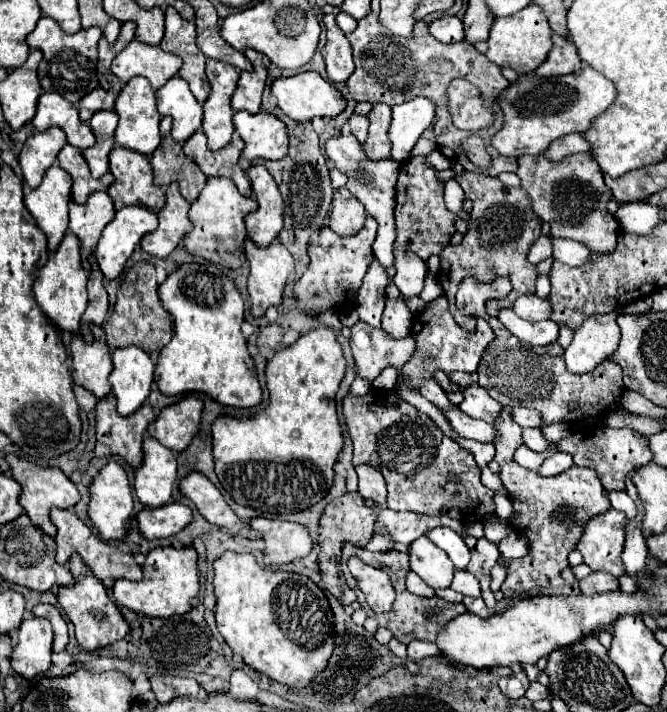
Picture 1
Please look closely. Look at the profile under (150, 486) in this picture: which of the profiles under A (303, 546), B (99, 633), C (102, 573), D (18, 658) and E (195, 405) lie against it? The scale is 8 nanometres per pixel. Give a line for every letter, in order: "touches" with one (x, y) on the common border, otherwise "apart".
A: apart
B: apart
C: apart
D: apart
E: touches (164, 445)

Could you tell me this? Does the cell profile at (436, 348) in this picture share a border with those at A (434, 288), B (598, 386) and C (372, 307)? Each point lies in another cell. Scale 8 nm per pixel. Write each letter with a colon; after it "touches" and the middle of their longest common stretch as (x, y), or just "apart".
A: touches (434, 299)
B: touches (493, 335)
C: apart

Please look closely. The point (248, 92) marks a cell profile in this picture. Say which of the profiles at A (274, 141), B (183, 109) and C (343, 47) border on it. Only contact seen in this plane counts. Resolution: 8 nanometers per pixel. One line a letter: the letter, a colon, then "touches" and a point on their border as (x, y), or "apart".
A: touches (247, 111)
B: apart
C: apart

